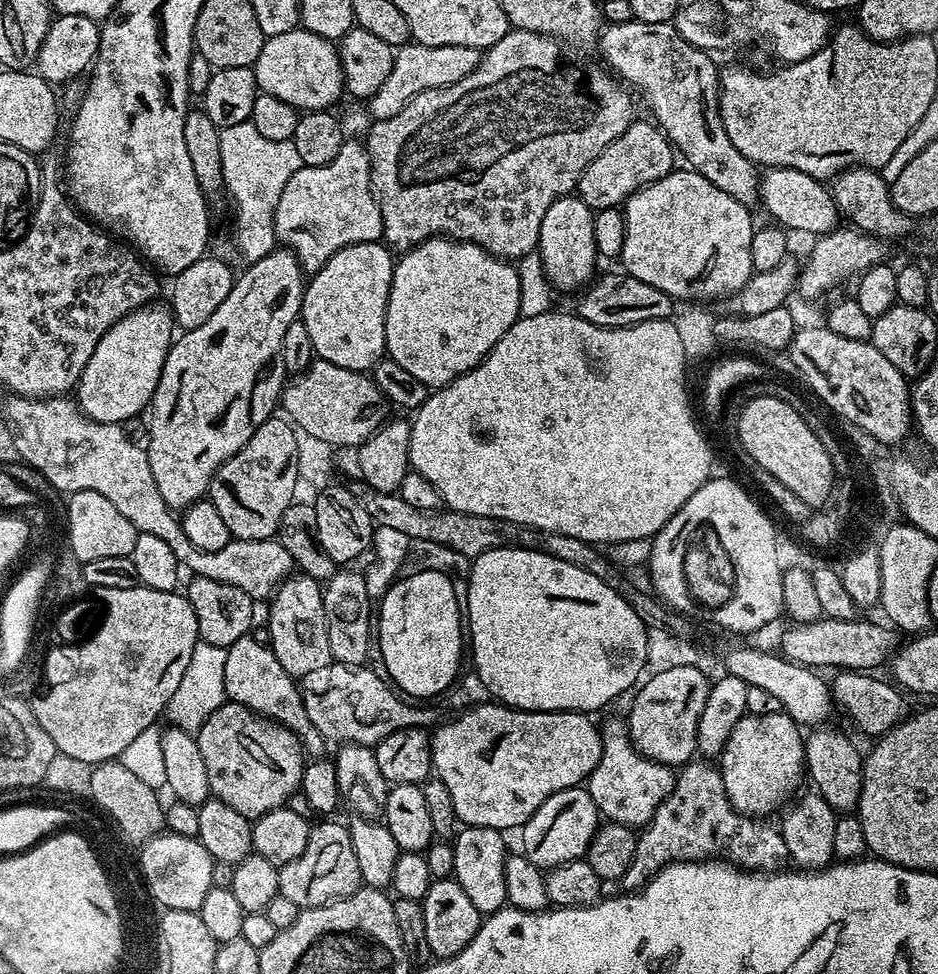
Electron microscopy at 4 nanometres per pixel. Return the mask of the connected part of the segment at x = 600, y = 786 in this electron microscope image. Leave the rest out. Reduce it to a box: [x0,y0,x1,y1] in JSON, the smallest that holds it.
[586,731,677,830]

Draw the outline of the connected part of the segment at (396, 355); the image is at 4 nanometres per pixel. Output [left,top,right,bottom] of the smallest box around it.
[386,238,520,390]

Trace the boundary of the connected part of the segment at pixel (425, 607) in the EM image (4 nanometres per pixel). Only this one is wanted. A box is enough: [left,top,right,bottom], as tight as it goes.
[378,570,466,697]

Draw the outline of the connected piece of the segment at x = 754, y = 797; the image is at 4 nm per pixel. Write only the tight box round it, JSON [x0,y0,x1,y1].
[718,710,805,818]

